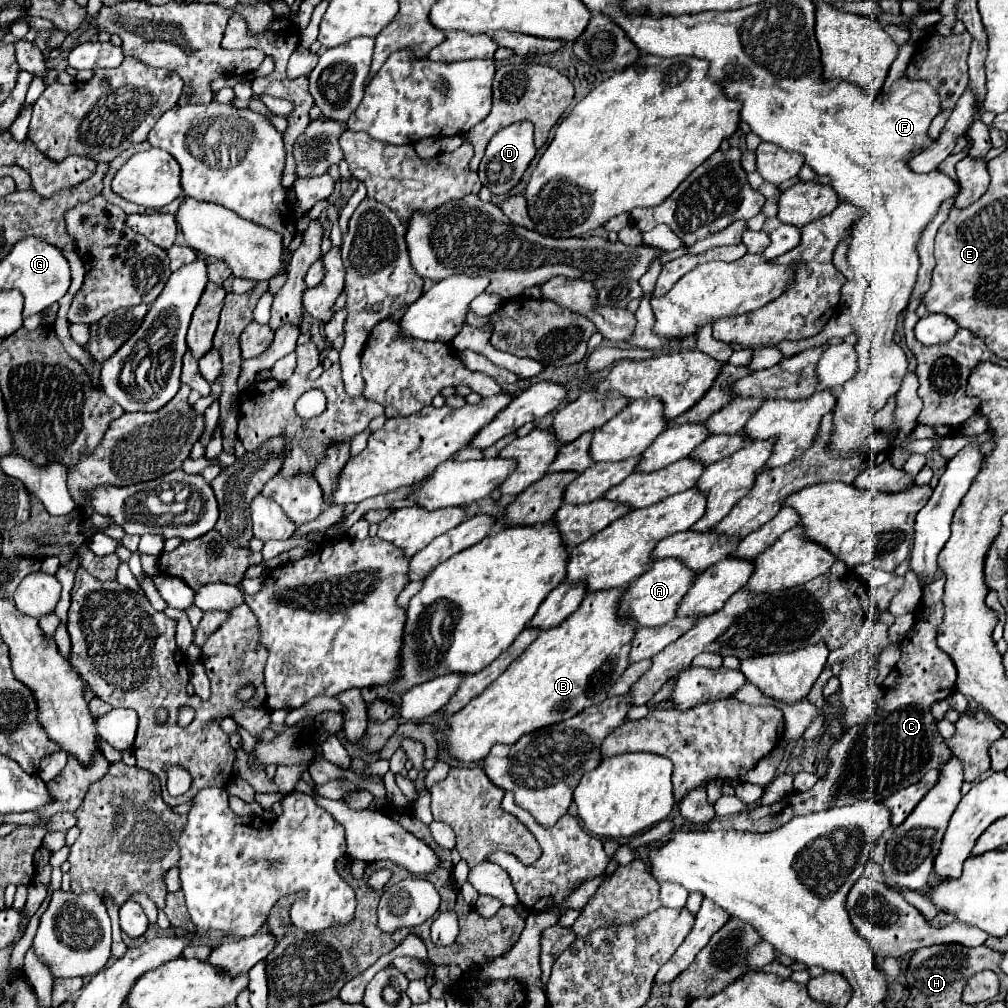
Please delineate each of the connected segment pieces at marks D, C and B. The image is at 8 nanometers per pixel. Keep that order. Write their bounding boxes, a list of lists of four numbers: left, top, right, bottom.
[[479,122,535,194],[707,576,957,832],[445,590,635,764]]

